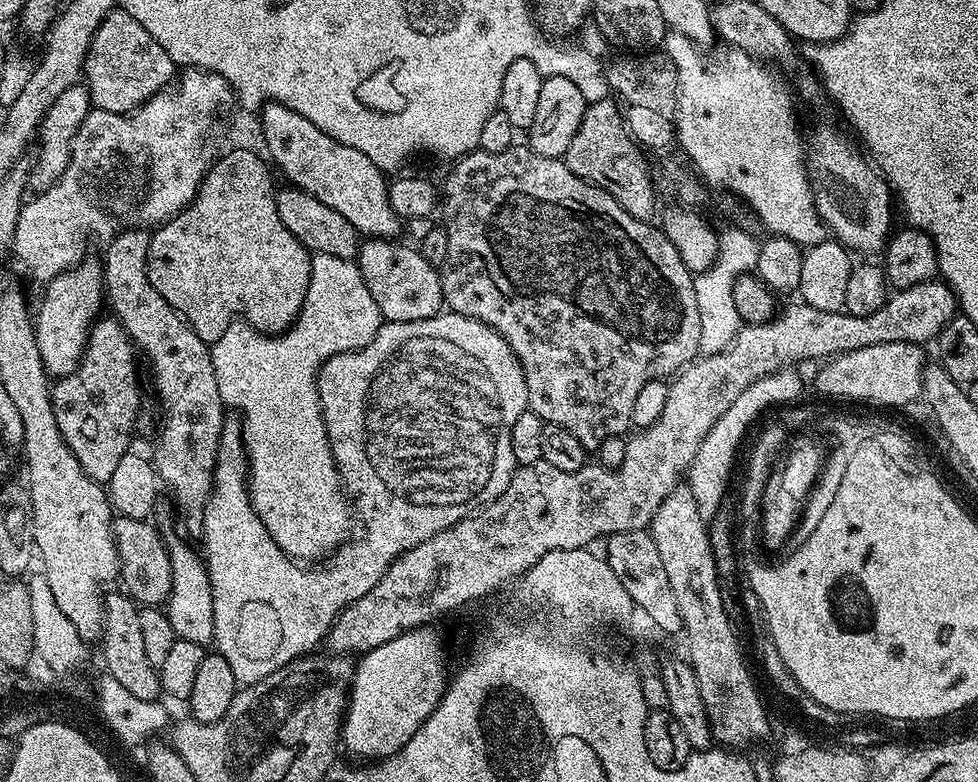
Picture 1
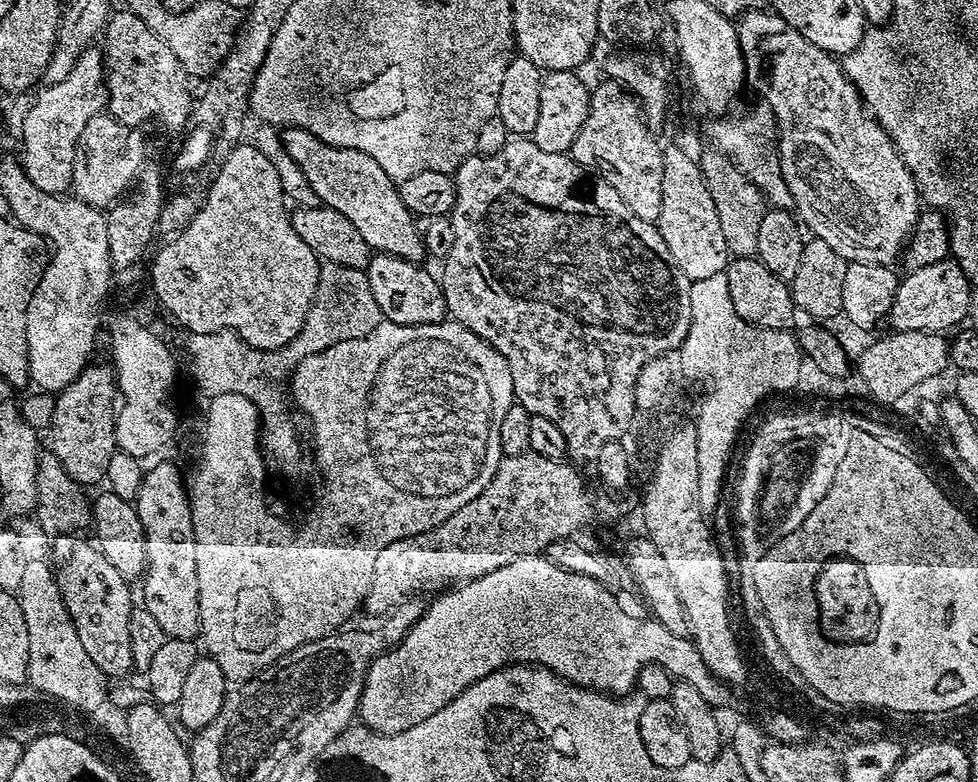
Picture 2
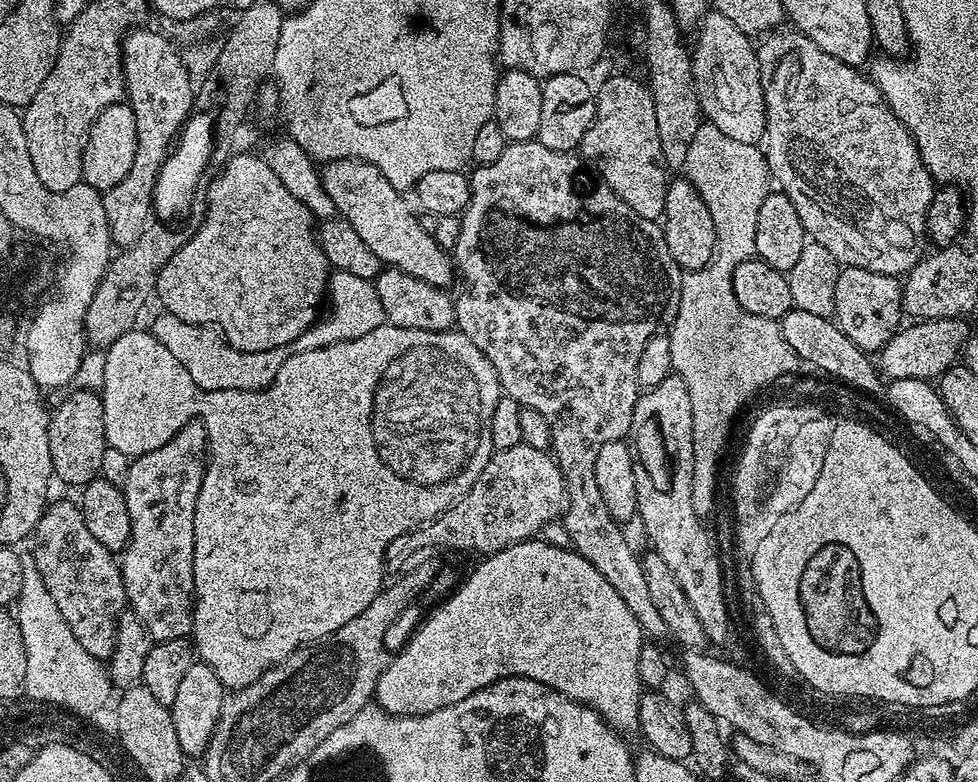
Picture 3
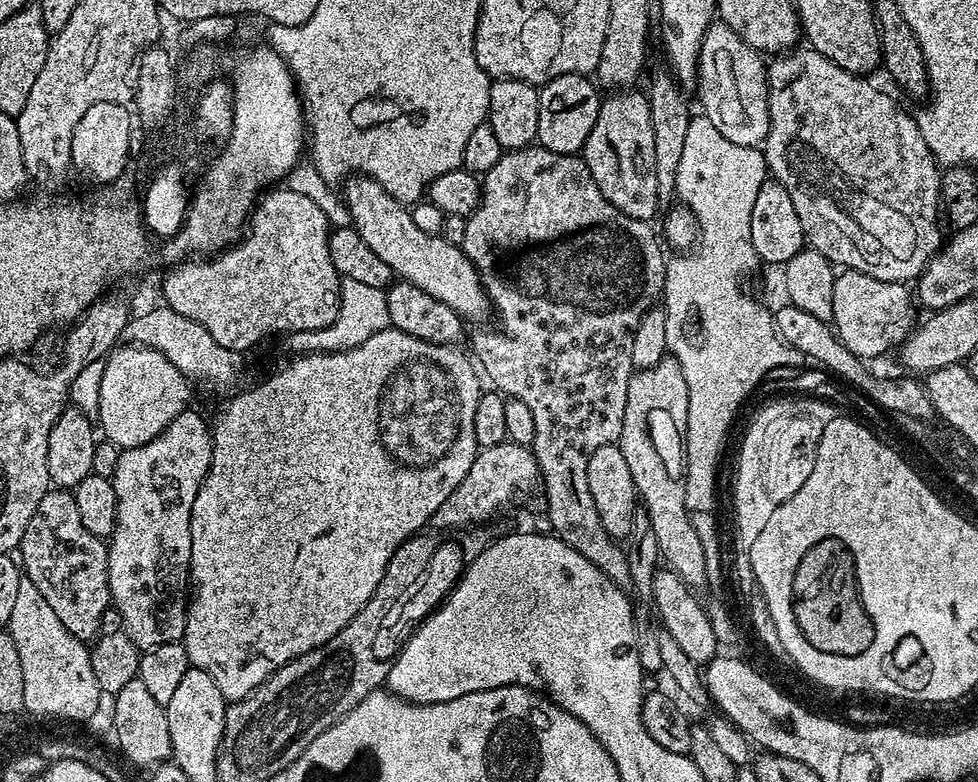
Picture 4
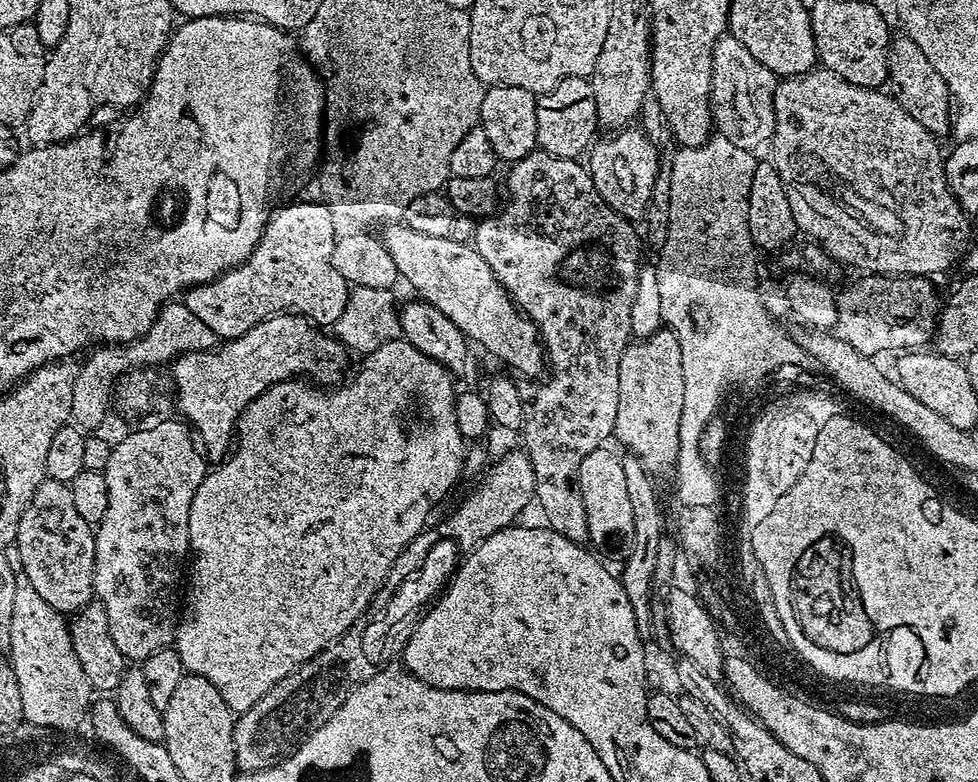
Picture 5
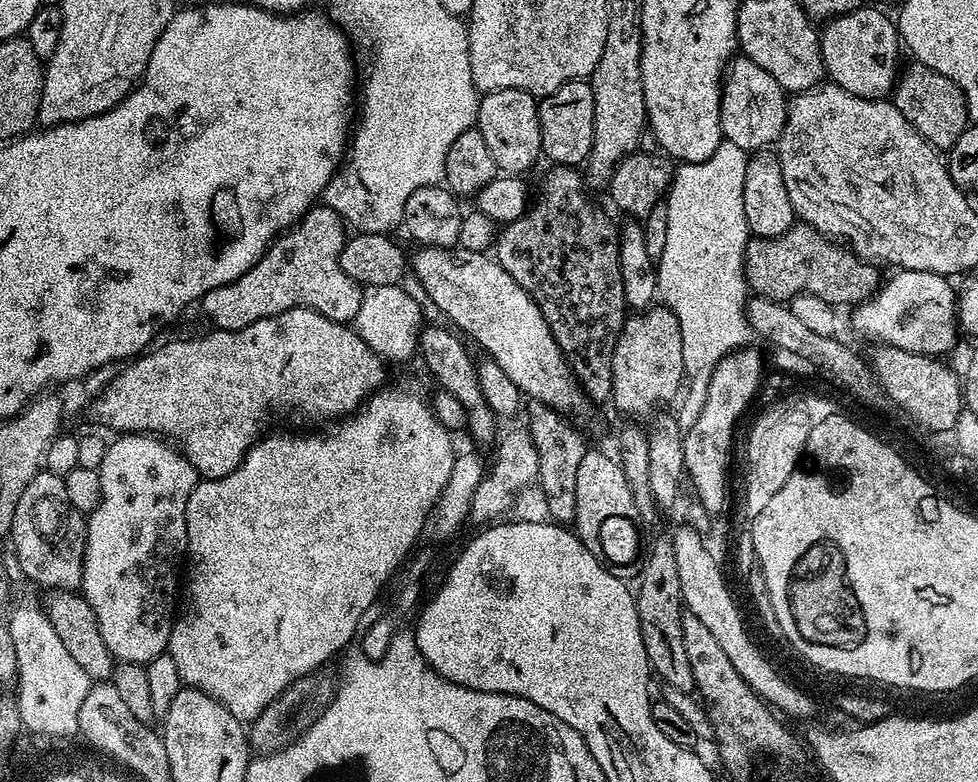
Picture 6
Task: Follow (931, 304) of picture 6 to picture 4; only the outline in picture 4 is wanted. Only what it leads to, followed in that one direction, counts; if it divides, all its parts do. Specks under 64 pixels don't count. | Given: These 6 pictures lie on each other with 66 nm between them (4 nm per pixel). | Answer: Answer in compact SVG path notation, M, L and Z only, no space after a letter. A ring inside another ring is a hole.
M851 270L841 271L836 277L830 324L846 349L858 357L880 356L887 348L903 344L914 331L916 312L918 308L907 283L882 282Z

